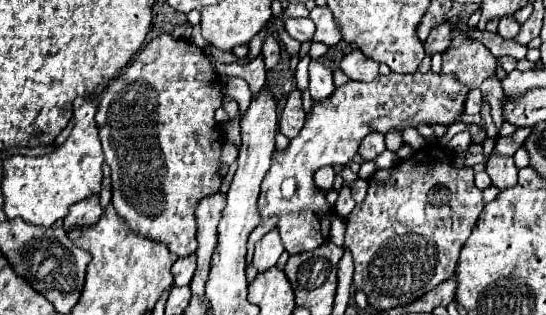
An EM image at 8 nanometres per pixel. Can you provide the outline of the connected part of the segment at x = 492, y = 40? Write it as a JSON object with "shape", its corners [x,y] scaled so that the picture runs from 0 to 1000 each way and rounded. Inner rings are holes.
{"shape":[[[864,86],[861,105],[868,111],[868,124],[883,130],[883,143],[890,143],[905,181],[923,181],[923,175],[934,175],[941,187],[960,187],[963,181],[967,149],[949,143],[945,130],[919,124],[916,111],[905,111],[905,105],[894,105],[894,98],[875,98],[872,86]]]}

